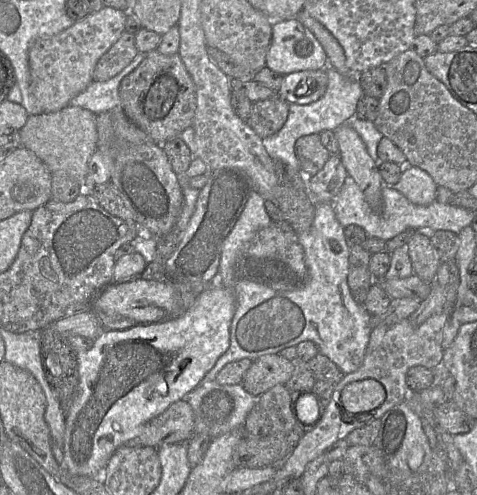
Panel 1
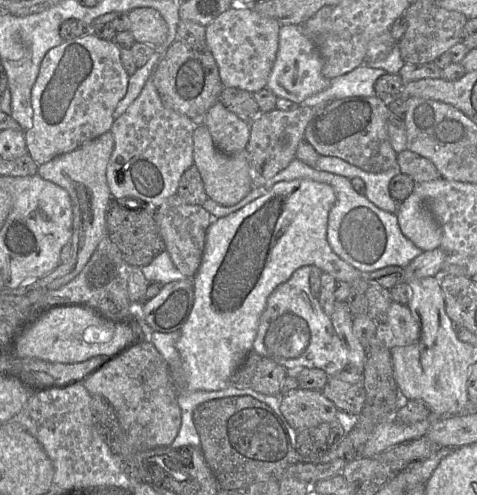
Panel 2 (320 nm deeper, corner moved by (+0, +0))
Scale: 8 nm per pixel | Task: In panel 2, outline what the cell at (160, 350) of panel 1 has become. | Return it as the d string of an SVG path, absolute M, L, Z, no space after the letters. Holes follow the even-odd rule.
M296 179L276 183L271 189L258 199L248 203L243 208L227 216L221 217L209 226L206 233L205 248L200 267L193 279L194 303L189 317L180 330L180 337L177 341L177 350L181 357L181 367L179 368L179 379L175 383L178 391L218 391L231 385L231 378L247 355L252 351L253 342L257 335L260 317L266 308L267 300L271 293L282 283L290 279L292 274L302 266L316 266L323 272L330 274L336 281L343 281L351 284L357 279L367 280L367 275L357 270L337 256L331 249L327 241L327 223L329 212L336 201L333 188L325 183L316 182L310 179Z

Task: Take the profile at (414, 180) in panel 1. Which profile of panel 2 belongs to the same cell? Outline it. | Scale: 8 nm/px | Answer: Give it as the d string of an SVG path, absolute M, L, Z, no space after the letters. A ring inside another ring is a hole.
M414 192L398 203L399 227L406 238L423 252L440 247L442 230L425 202Z

